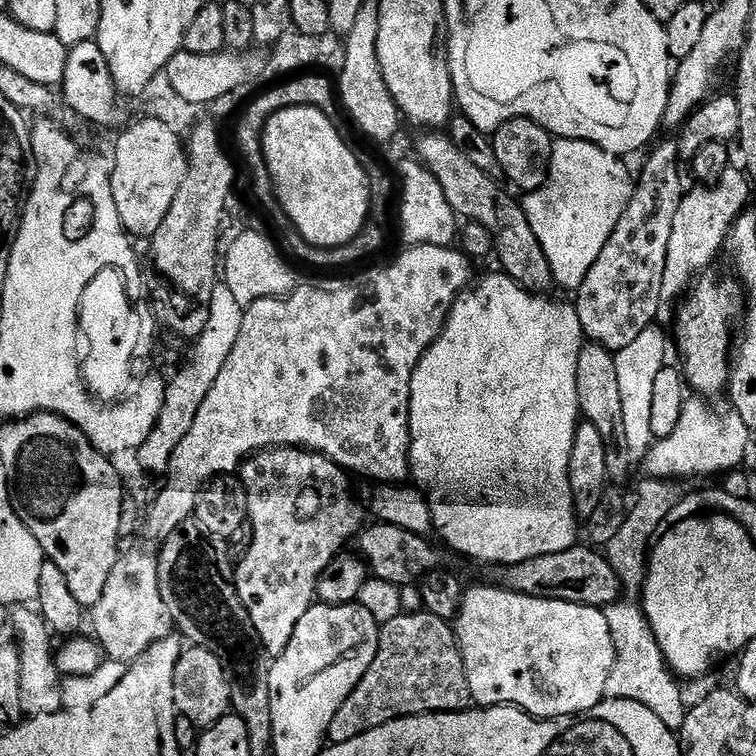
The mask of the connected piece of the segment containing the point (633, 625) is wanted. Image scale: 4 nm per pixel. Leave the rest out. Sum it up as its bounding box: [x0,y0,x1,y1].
[603,598,686,730]

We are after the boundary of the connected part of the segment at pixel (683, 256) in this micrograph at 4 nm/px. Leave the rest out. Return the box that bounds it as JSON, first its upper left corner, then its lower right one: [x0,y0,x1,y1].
[662,166,751,301]

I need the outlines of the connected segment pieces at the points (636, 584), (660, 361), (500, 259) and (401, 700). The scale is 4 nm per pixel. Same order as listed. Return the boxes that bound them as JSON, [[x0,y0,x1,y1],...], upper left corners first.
[[606,477,680,590],[615,326,666,466],[415,130,553,294],[327,611,471,744]]

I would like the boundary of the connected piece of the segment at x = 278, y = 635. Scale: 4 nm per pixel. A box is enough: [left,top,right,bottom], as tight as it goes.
[234,448,365,658]

